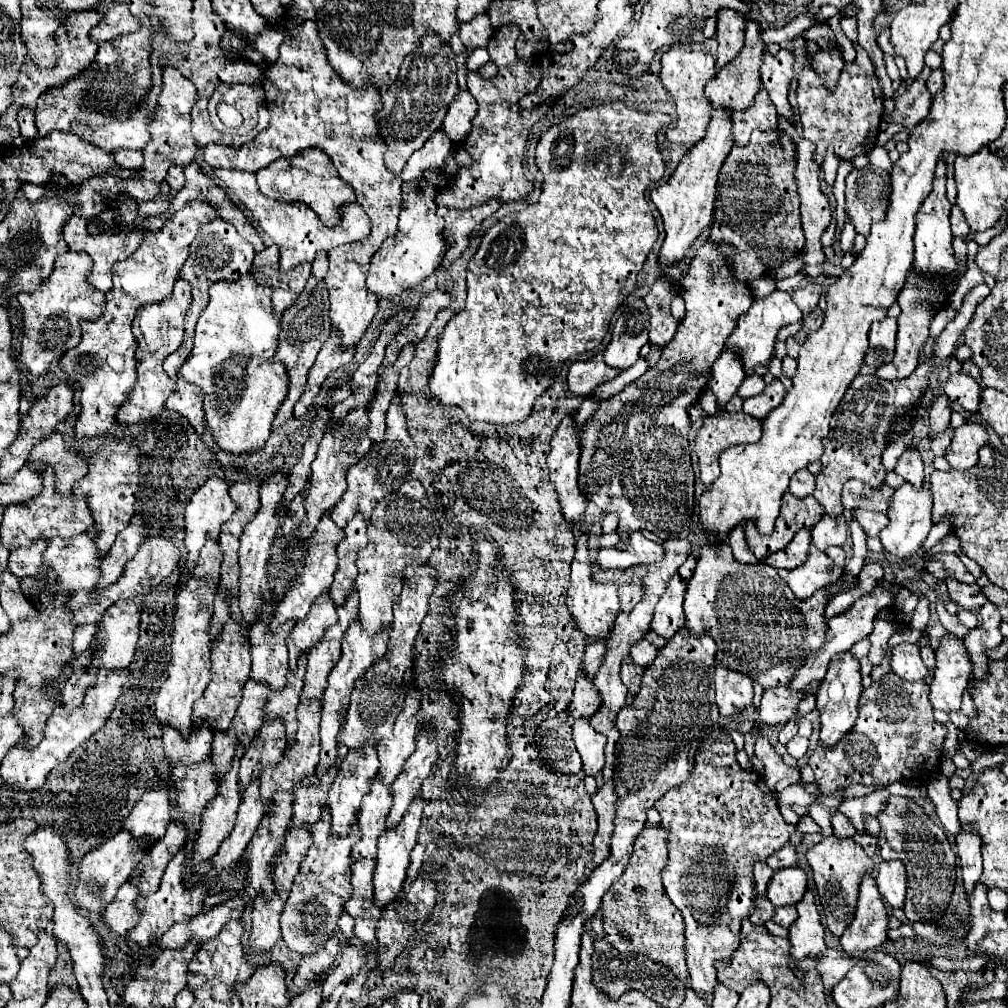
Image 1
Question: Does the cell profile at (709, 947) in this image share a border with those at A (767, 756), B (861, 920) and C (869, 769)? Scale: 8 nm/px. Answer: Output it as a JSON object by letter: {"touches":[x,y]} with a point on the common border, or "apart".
{"A":{"touches":[767,784]},"B":"apart","C":{"touches":[777,798]}}

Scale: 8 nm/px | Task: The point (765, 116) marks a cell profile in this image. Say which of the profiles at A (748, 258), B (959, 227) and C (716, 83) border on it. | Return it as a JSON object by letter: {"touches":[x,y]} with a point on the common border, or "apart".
{"A":{"touches":[766,130]},"B":"apart","C":{"touches":[752,101]}}

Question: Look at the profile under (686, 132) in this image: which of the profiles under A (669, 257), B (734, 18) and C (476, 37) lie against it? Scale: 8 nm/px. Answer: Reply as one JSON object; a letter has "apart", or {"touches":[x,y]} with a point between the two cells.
{"A":{"touches":[705,130]},"B":{"touches":[715,62]},"C":"apart"}

